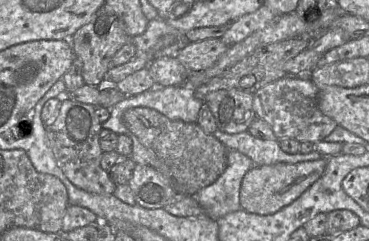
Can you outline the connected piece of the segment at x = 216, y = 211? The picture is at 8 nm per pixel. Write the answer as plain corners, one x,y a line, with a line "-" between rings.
227,150
227,167
222,175
213,184
193,195
204,214
217,221
228,213
241,210
241,183
254,166
248,156
236,150

